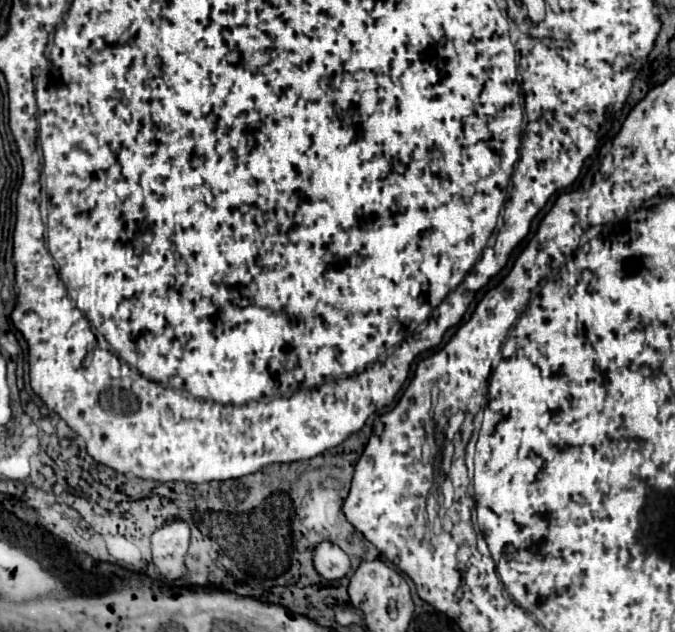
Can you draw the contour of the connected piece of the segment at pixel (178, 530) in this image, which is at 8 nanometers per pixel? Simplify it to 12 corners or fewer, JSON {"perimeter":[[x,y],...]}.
{"perimeter":[[168,519],[150,537],[166,579],[184,573],[190,523]]}

